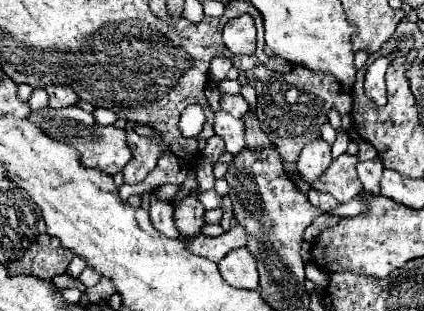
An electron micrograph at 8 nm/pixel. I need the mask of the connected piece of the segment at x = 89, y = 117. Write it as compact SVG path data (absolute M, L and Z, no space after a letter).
M67 106L61 110L53 110L53 108L45 108L39 112L31 112L31 122L35 122L41 130L45 130L51 138L61 140L63 144L73 146L79 154L81 154L81 162L91 168L101 168L107 174L117 174L125 168L125 164L133 158L131 148L127 144L127 136L125 130L119 130L115 126L101 126L95 122L93 114L83 112L79 106Z

